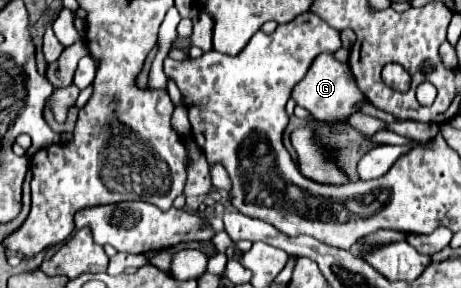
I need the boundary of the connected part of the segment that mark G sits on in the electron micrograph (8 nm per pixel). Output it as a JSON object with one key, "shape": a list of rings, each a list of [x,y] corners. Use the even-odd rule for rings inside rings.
{"shape":[[[320,55],[314,59],[306,77],[294,87],[294,99],[298,101],[298,105],[308,109],[312,121],[328,125],[346,125],[350,115],[360,111],[360,103],[368,101],[360,91],[348,63],[342,63],[332,55]]]}

